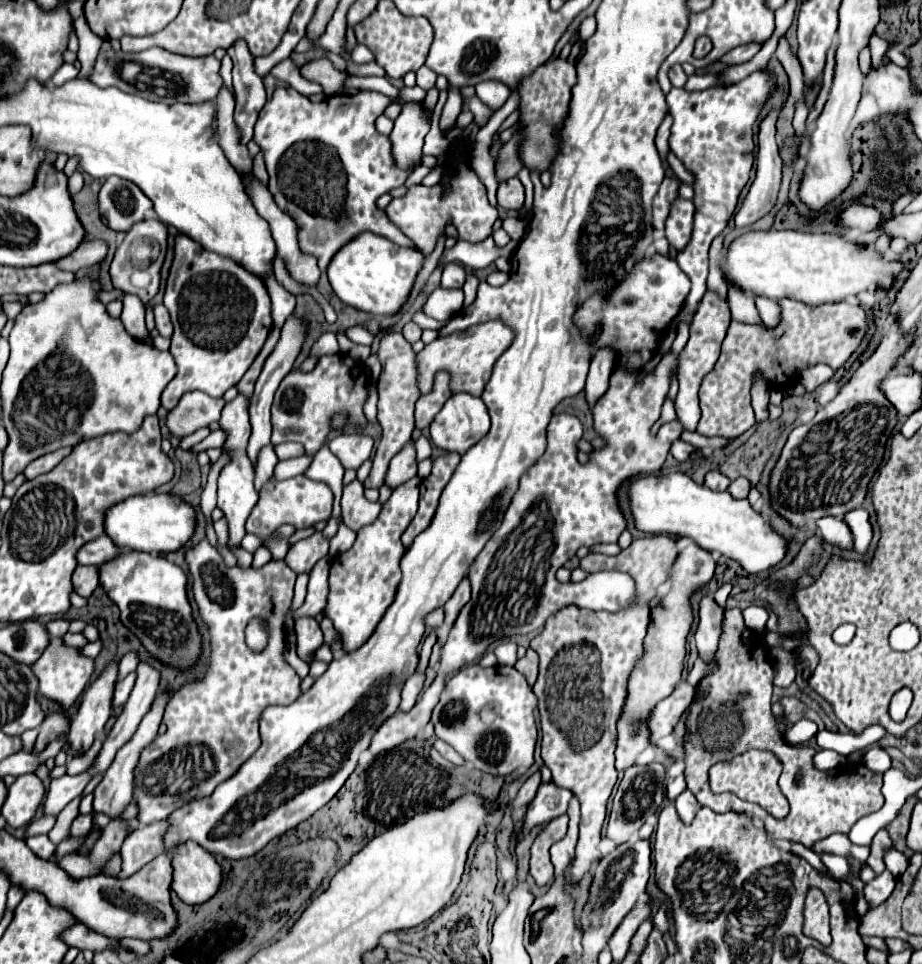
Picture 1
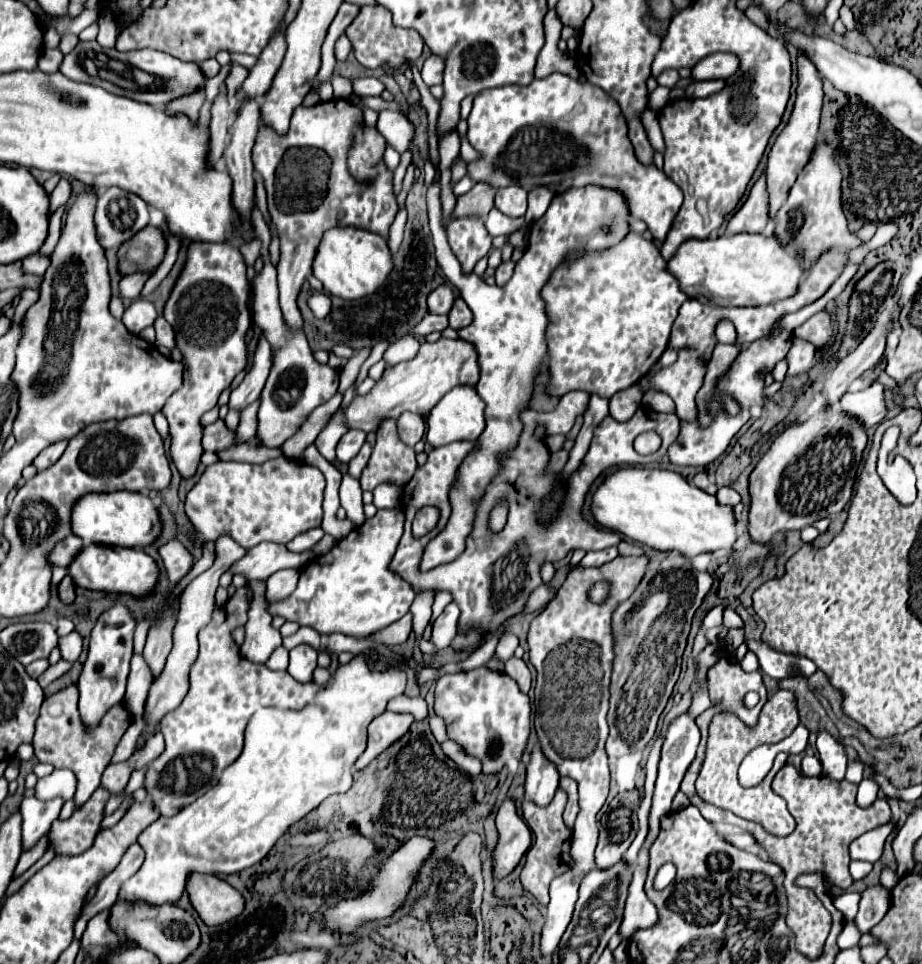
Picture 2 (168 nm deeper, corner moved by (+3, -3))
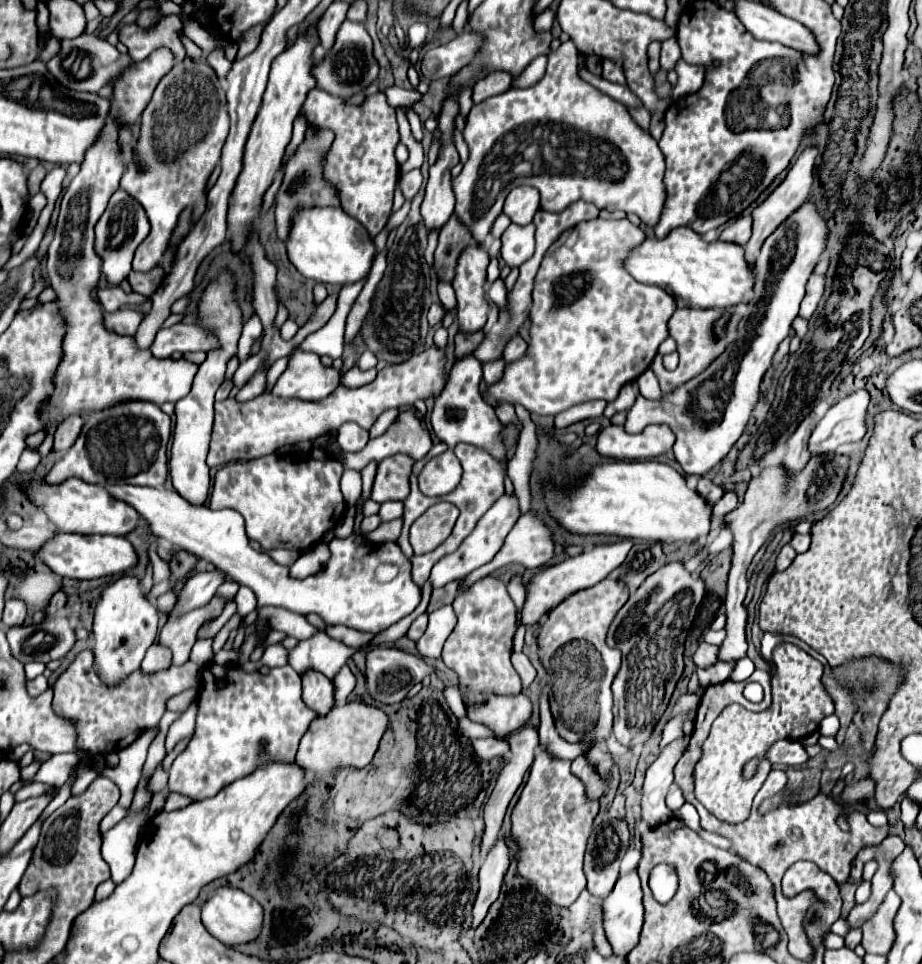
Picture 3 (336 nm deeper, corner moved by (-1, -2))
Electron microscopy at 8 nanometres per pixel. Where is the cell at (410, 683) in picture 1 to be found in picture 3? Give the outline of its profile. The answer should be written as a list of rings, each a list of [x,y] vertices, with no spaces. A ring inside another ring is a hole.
[[[503,494],[483,516],[481,520],[477,522],[475,530],[465,538],[465,542],[453,552],[453,554],[447,554],[445,558],[441,558],[433,570],[431,570],[431,582],[433,582],[433,588],[441,588],[445,586],[447,582],[451,580],[461,580],[463,576],[471,574],[475,568],[487,564],[493,560],[493,556],[499,552],[499,548],[503,546],[509,530],[515,526],[515,520],[519,518],[519,504],[517,504],[517,498],[515,496],[507,496]]]

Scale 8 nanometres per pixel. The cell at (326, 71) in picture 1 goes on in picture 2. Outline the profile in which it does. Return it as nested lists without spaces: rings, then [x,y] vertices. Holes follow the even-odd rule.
[[[359,77],[359,79],[351,79],[353,83],[353,91],[357,95],[379,95],[385,87],[379,79],[375,77]]]

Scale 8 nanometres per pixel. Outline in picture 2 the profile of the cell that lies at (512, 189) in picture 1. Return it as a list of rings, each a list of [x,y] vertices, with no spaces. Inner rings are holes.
[[[517,185],[503,187],[495,195],[495,207],[507,217],[521,217],[527,211],[527,191]]]

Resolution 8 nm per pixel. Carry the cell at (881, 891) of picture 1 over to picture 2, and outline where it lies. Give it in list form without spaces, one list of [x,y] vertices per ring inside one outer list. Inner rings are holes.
[[[871,885],[861,893],[859,901],[859,913],[855,917],[855,923],[861,933],[869,933],[873,925],[877,925],[889,909],[889,891],[883,885]]]

